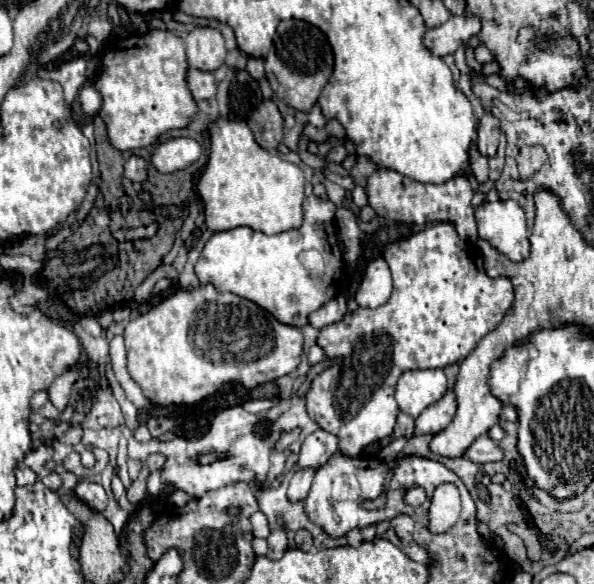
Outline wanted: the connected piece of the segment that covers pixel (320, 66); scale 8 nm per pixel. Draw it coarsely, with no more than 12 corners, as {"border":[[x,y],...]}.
{"border":[[306,21],[278,25],[266,79],[310,111],[332,75],[326,35]]}

